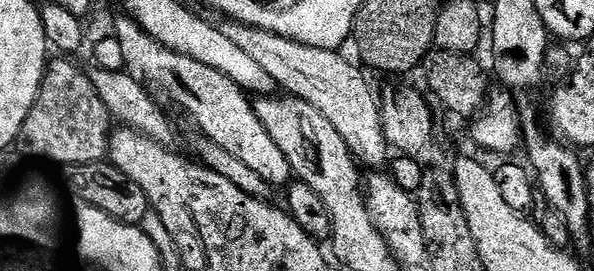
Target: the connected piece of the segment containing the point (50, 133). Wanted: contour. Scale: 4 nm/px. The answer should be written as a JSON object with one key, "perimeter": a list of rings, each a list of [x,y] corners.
{"perimeter":[[[55,57],[47,64],[43,81],[39,84],[39,96],[33,109],[27,114],[23,127],[19,130],[18,146],[23,146],[27,155],[35,159],[44,159],[47,163],[64,163],[64,168],[78,167],[81,163],[101,163],[108,158],[109,144],[113,130],[111,111],[101,101],[101,93],[93,89],[93,83],[86,70],[74,67],[70,58]]]}

